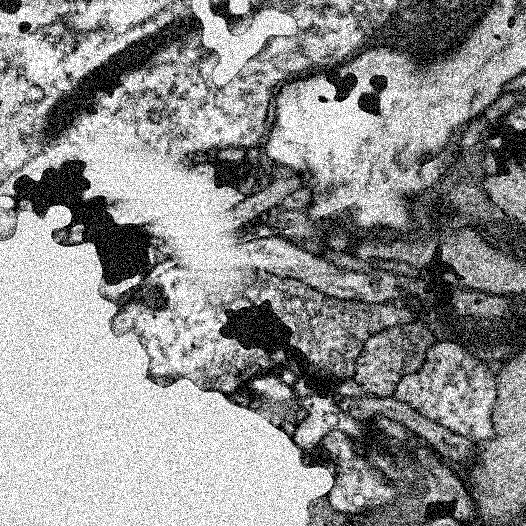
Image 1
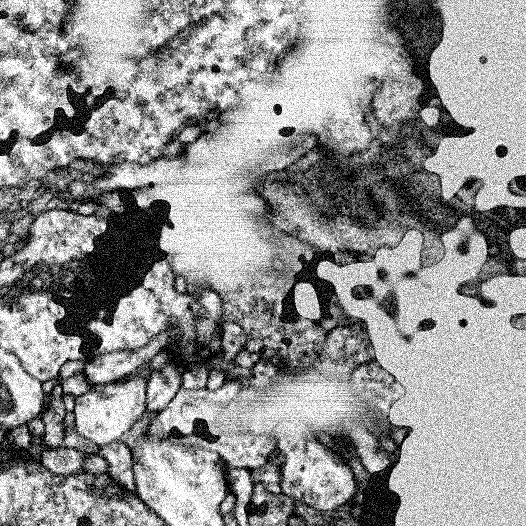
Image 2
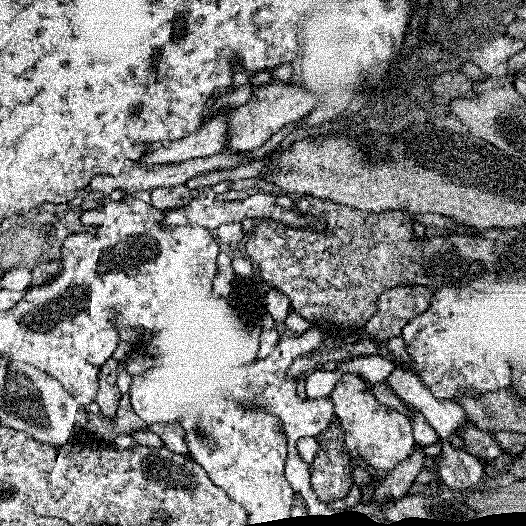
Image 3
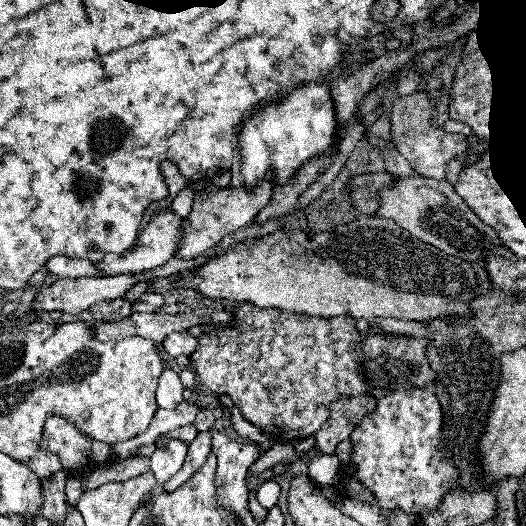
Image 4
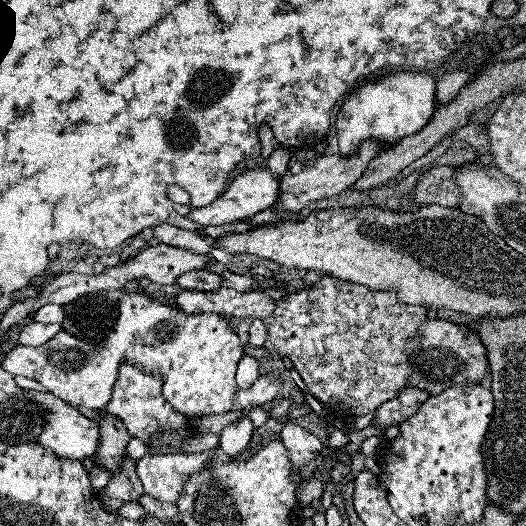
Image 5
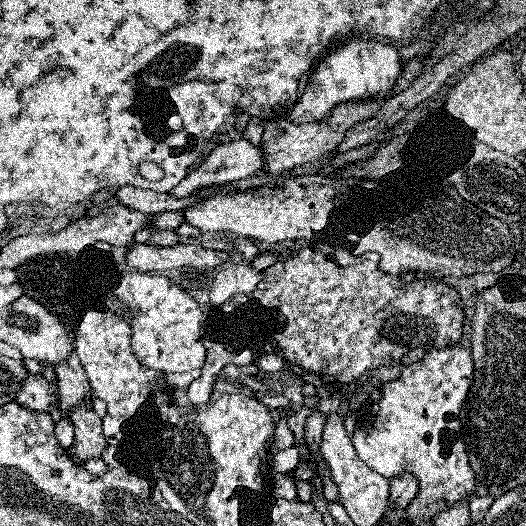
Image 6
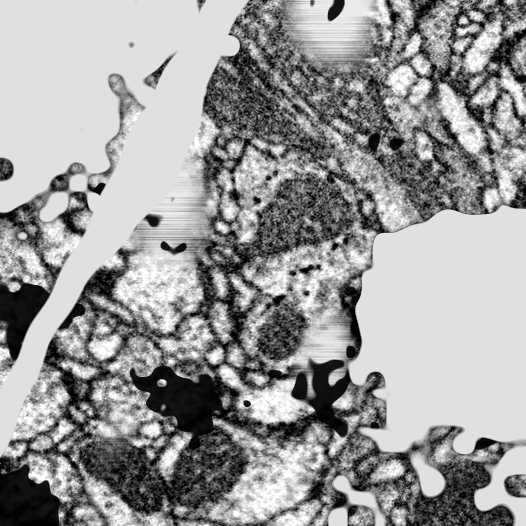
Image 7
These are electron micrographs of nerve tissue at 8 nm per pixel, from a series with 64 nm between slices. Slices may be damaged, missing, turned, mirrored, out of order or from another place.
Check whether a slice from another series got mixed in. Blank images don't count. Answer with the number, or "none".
7

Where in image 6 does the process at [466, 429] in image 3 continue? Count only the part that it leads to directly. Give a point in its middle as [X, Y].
[478, 506]

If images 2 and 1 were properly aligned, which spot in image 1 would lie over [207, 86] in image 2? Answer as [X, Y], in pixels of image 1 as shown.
[208, 119]

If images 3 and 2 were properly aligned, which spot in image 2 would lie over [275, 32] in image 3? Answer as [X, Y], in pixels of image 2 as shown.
[253, 65]

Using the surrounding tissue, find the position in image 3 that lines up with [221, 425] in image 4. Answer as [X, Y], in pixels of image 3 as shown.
[274, 316]

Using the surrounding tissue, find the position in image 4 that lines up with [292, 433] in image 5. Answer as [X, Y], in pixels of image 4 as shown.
[222, 445]

